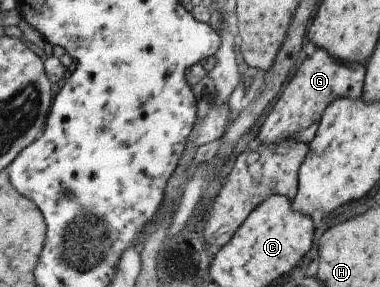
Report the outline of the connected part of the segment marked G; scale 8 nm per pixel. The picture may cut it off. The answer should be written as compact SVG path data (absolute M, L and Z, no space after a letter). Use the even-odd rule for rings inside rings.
M315 48L312 55L301 63L291 81L283 87L271 109L265 113L256 137L265 145L291 139L308 144L315 135L321 114L334 99L360 99L364 73L364 64L340 62L324 49Z

